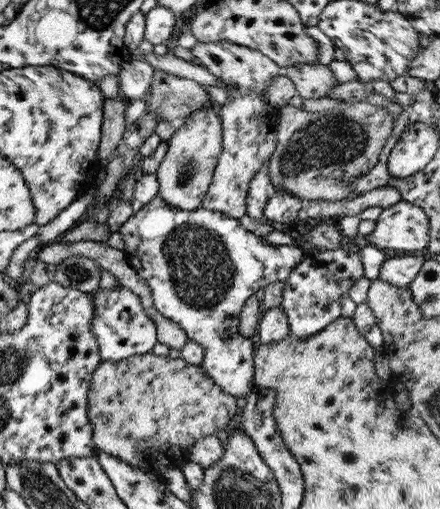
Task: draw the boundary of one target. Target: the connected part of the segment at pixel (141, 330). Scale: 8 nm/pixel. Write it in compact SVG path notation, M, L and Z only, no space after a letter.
M121 285L109 290L97 287L90 293L94 307L90 332L98 345L100 361L127 359L150 351L156 342L156 327L143 311L137 294Z

